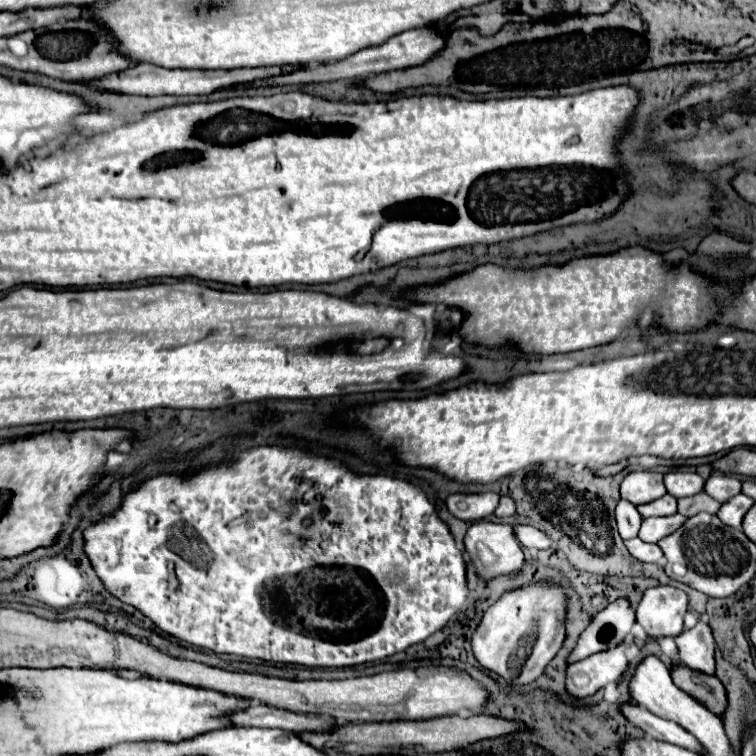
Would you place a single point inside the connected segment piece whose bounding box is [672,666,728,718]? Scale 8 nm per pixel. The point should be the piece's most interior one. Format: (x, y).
(708, 690)

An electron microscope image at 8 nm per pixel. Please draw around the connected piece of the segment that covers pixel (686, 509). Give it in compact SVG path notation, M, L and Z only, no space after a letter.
M700 492L696 496L688 496L688 498L680 498L678 500L678 512L688 516L694 516L698 512L708 512L708 514L716 514L720 508L720 502L716 502L714 498L710 498L706 492Z

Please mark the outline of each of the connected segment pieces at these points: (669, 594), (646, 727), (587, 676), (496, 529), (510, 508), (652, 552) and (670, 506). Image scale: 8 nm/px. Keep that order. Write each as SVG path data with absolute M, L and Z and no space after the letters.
M672 586L648 588L636 608L636 622L650 638L682 634L684 614L688 608L686 592Z
M622 702L620 712L636 728L640 728L646 738L664 740L664 742L670 742L670 744L676 744L676 746L682 746L682 748L688 748L692 752L702 754L702 746L694 740L692 734L688 734L678 724L674 724L670 720L664 720L664 718L658 718L650 710L646 710L638 704L630 704L630 702Z
M620 644L608 652L600 652L590 656L588 660L570 664L566 668L566 692L572 700L584 700L596 694L610 682L616 682L626 666L628 660L624 656L626 644Z
M486 520L474 522L464 538L464 548L470 556L470 562L476 568L476 576L482 580L492 580L498 576L512 576L518 574L524 566L524 554L520 544L516 544L516 538L512 536L512 526L508 524L494 524Z
M502 496L500 498L500 504L498 504L498 508L496 508L496 516L514 516L514 512L516 512L516 504L514 504L514 500L510 498L510 496Z
M632 538L632 540L624 540L628 552L632 554L632 558L640 560L640 562L664 562L664 554L658 548L658 544L648 544L642 542L640 538Z
M664 494L658 500L652 500L648 504L640 504L638 512L642 514L642 518L650 518L650 516L670 516L676 512L676 498L670 494Z

